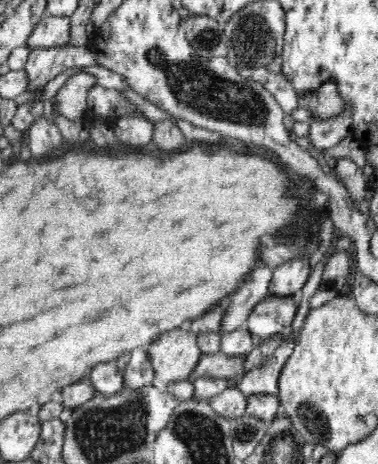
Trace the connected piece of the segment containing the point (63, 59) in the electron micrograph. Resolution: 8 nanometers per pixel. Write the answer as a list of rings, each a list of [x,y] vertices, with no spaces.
[[[68,42],[55,47],[35,47],[30,51],[24,69],[29,78],[28,91],[40,90],[42,96],[44,86],[65,69],[89,65],[95,65],[95,57],[85,45],[71,45]]]

